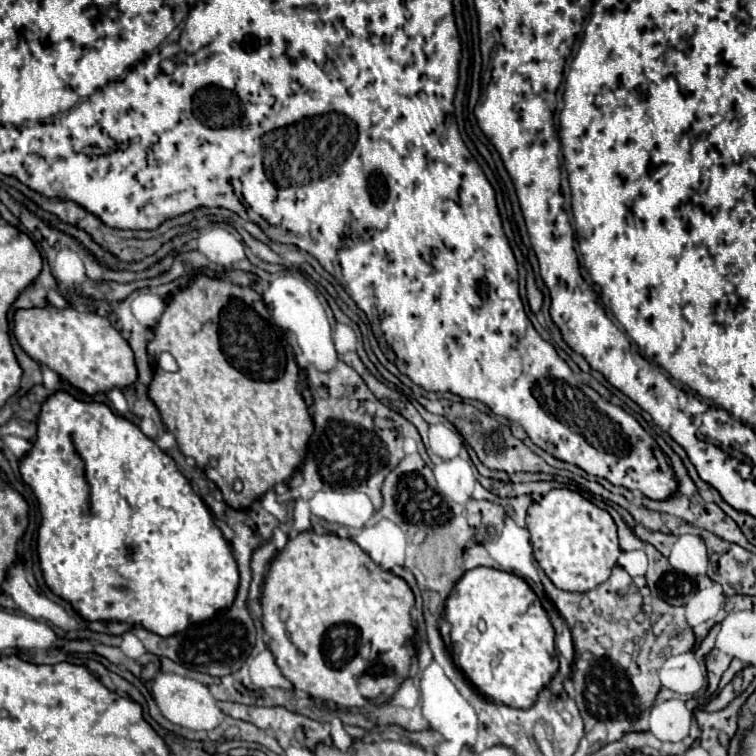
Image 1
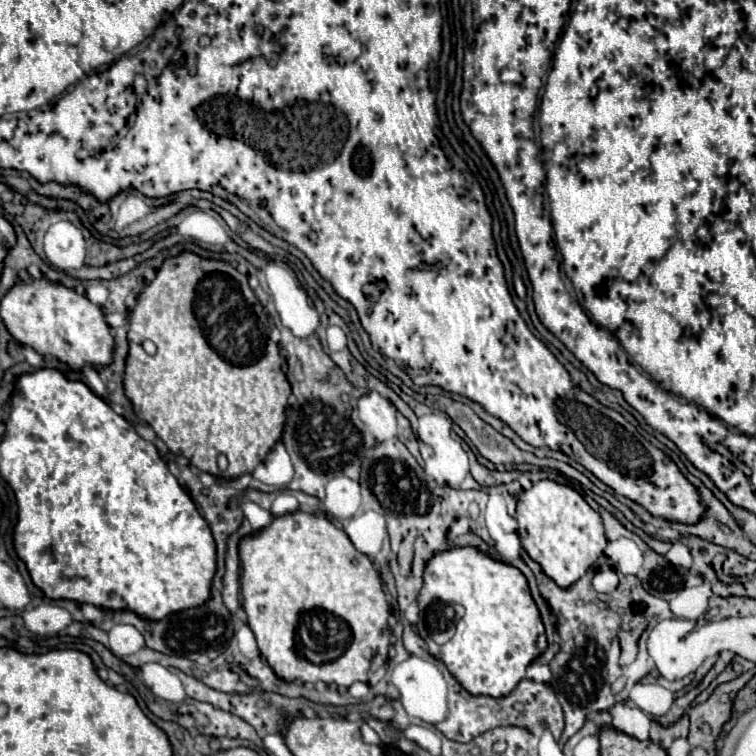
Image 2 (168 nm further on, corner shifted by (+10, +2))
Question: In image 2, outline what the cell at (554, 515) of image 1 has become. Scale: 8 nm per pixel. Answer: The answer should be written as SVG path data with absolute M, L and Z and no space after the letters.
M541 480L531 490L523 490L517 502L517 534L525 552L561 588L575 584L603 554L607 538L601 516L569 486Z

